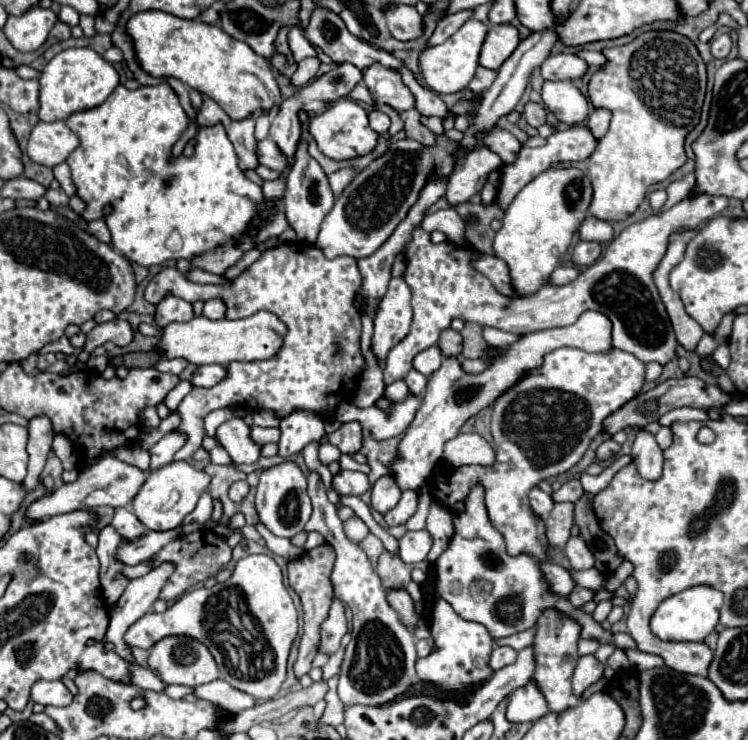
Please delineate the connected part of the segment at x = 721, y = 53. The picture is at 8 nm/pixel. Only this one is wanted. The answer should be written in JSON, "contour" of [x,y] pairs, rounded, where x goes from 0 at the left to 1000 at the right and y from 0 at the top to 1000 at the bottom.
{"contour":[[[965,46],[952,54],[952,76],[955,78],[971,78],[976,73],[976,65],[979,65],[976,46]]]}

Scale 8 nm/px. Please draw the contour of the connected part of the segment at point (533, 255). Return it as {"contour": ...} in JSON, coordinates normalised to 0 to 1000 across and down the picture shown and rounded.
{"contour":[[[733,227],[690,262],[660,322],[660,341],[679,357],[690,397],[711,397],[733,381],[735,368],[746,359],[767,314],[783,295],[789,273],[791,246],[773,227]]]}

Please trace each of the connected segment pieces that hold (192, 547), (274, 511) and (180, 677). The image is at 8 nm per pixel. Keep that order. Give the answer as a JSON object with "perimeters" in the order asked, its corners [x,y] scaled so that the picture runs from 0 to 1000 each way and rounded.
{"perimeters":[[[[270,714],[270,716],[262,716],[262,719],[257,719],[257,722],[241,724],[241,727],[235,727],[233,732],[222,735],[222,738],[209,749],[209,757],[206,757],[203,762],[211,765],[211,762],[217,762],[217,759],[230,759],[230,762],[235,765],[235,770],[233,770],[233,776],[225,781],[222,792],[217,795],[214,808],[219,808],[222,814],[227,814],[227,811],[243,805],[254,792],[259,792],[259,789],[265,789],[265,786],[270,786],[270,784],[275,784],[275,781],[281,781],[281,778],[289,778],[291,770],[294,770],[299,762],[307,759],[307,749],[310,749],[310,743],[305,741],[302,730],[294,727],[294,724],[289,724],[289,722],[286,722],[283,716],[278,716],[278,714]]],[[[377,624],[369,627],[348,641],[348,654],[342,665],[342,692],[348,705],[366,722],[377,727],[390,727],[401,716],[406,716],[406,708],[412,705],[417,695],[417,678],[409,665],[409,643],[401,635],[396,624]]],[[[225,859],[201,876],[198,903],[219,922],[219,924],[246,924],[246,927],[267,927],[291,916],[291,900],[278,881],[278,876],[249,859]]]]}

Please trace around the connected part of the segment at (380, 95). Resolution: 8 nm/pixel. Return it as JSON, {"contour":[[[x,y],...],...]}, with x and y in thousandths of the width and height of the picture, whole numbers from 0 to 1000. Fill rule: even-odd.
{"contour":[[[500,86],[484,95],[487,114],[492,116],[497,132],[503,138],[519,141],[532,151],[553,143],[553,130],[548,119],[537,111],[537,100],[527,92],[516,92],[511,86]]]}

